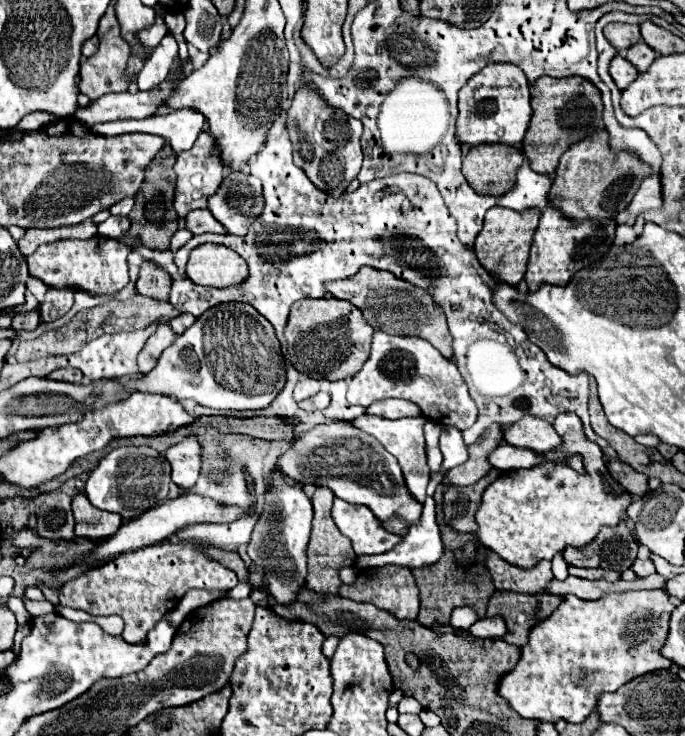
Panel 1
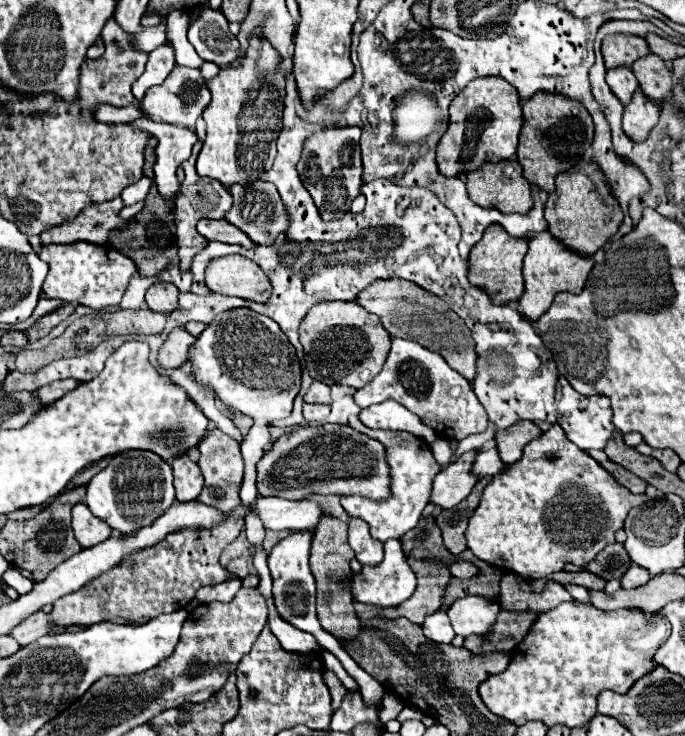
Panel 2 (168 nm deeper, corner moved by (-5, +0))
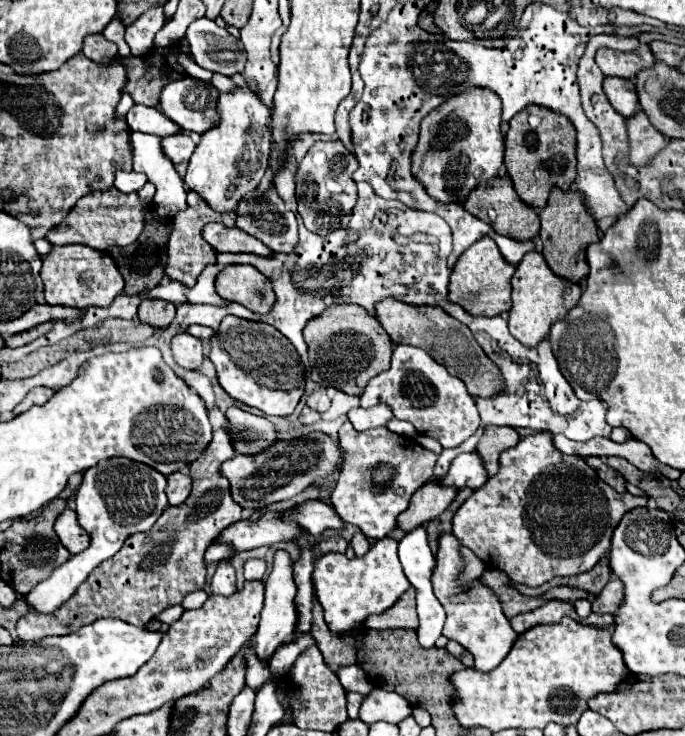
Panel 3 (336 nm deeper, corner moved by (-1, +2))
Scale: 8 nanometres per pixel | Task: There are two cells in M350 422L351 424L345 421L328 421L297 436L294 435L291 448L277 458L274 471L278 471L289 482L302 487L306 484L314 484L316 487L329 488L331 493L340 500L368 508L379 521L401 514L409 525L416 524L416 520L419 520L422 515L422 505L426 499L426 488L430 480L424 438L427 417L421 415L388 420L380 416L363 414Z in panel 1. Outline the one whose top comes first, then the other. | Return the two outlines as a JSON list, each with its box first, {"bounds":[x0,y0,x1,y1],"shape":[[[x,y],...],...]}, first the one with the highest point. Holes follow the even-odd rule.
[{"bounds":[350,414,430,505],"shape":[[[363,414],[350,420],[355,428],[359,428],[369,435],[374,436],[381,442],[387,452],[391,453],[401,467],[405,485],[412,499],[423,505],[426,499],[426,488],[430,480],[430,469],[427,462],[426,442],[424,438],[424,425],[428,422],[426,416],[399,418],[399,420],[388,420],[380,416]]]},{"bounds":[274,421,423,525],"shape":[[[328,421],[294,435],[292,440],[291,448],[277,458],[274,467],[274,471],[289,482],[302,487],[314,484],[316,487],[329,488],[340,500],[368,508],[379,521],[401,514],[412,525],[421,517],[423,506],[409,495],[396,458],[368,432],[345,421]]]}]

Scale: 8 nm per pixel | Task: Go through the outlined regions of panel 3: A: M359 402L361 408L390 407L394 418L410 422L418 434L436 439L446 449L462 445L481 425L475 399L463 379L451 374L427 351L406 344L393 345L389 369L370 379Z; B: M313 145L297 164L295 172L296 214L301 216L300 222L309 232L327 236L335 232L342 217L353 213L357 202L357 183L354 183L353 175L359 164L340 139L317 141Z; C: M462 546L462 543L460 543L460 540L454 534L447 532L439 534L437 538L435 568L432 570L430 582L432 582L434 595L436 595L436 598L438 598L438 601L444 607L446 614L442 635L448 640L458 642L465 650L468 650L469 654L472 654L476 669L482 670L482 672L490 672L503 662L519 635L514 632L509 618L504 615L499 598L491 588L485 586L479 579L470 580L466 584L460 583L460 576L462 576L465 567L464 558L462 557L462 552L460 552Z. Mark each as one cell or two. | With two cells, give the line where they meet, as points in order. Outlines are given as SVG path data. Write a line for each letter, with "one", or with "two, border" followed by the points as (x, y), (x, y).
A: one
B: one
C: one

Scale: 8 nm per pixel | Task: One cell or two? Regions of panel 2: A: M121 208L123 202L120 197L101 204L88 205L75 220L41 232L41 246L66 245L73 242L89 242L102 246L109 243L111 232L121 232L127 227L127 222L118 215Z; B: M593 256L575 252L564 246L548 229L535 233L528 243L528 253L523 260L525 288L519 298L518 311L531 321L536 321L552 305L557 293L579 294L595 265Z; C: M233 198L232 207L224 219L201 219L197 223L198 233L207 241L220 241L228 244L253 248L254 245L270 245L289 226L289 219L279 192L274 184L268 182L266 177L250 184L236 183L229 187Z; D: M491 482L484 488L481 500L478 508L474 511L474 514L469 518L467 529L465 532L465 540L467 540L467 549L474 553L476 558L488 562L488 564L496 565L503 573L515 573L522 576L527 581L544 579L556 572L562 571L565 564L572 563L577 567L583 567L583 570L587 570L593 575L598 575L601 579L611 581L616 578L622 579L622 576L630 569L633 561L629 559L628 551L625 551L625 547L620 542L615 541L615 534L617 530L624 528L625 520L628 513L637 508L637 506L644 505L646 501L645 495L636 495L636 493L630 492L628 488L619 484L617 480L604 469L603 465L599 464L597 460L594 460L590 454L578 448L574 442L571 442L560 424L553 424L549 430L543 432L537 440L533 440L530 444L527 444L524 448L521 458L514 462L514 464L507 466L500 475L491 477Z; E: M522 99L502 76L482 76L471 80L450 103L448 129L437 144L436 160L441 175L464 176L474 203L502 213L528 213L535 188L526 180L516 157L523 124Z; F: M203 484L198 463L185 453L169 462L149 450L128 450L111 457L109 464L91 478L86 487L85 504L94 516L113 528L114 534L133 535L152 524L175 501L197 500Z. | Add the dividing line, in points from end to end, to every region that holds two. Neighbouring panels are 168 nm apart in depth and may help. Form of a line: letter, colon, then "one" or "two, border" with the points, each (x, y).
A: one
B: one
C: two, border (224, 219), (238, 227), (255, 244)
D: two, border (614, 541), (608, 543), (583, 567)
E: two, border (515, 156), (497, 162), (488, 160), (464, 176)
F: two, border (170, 462), (172, 481), (176, 500)

